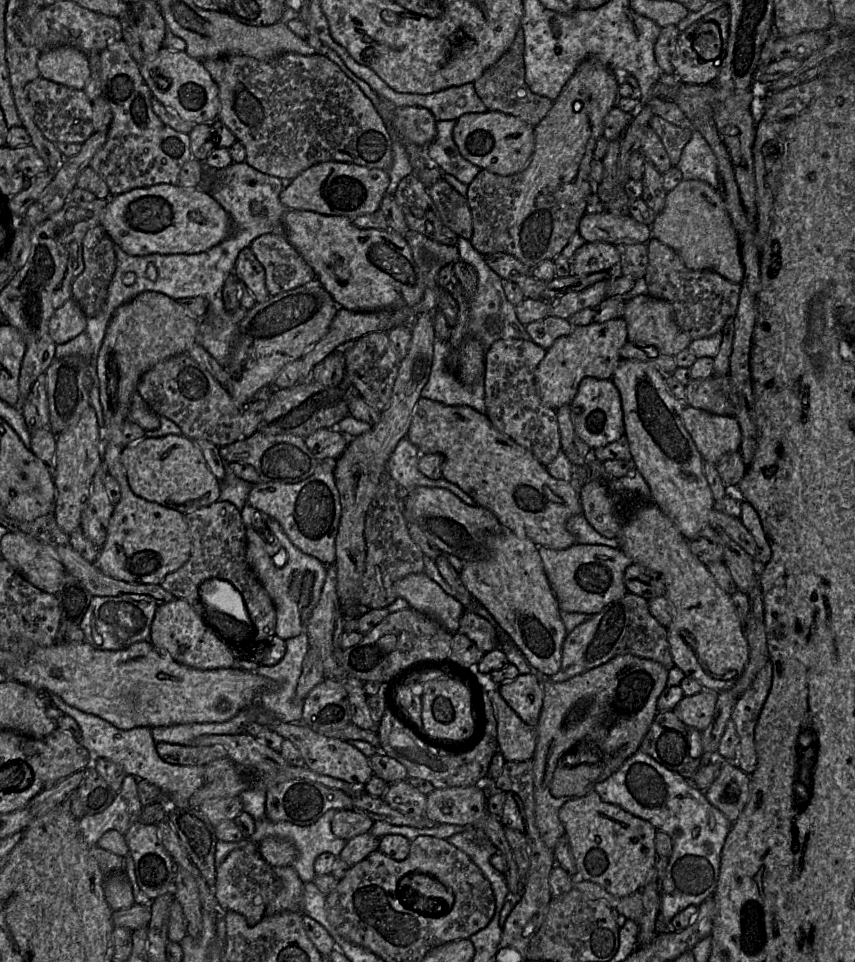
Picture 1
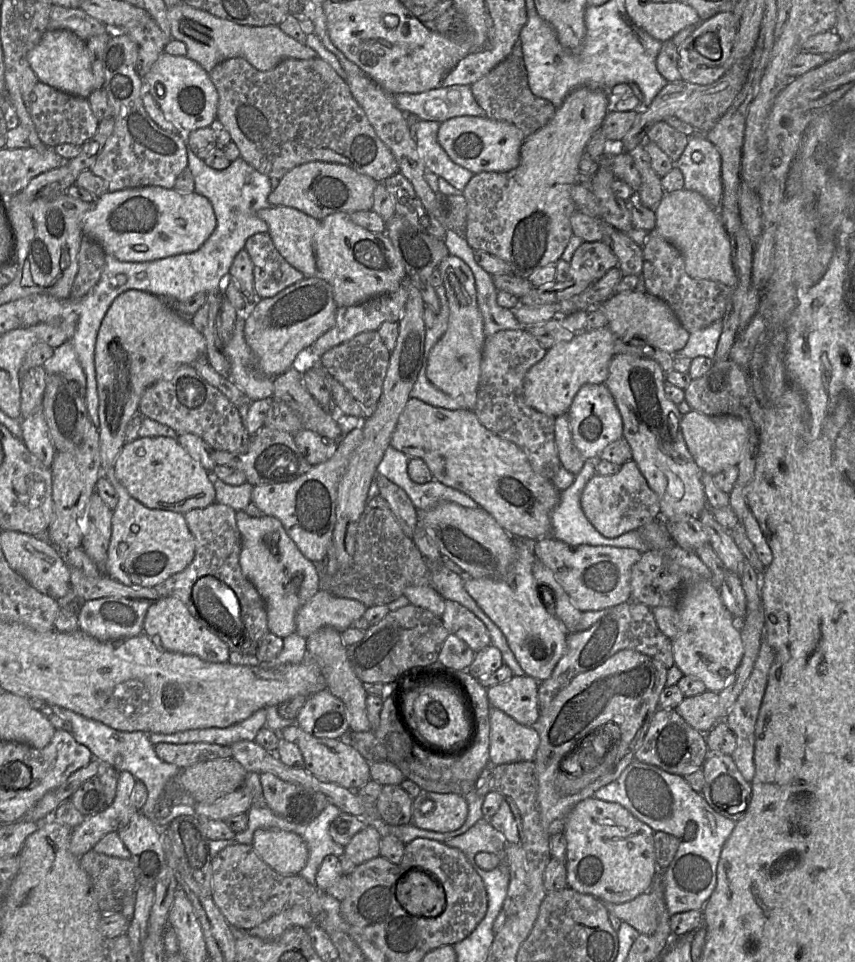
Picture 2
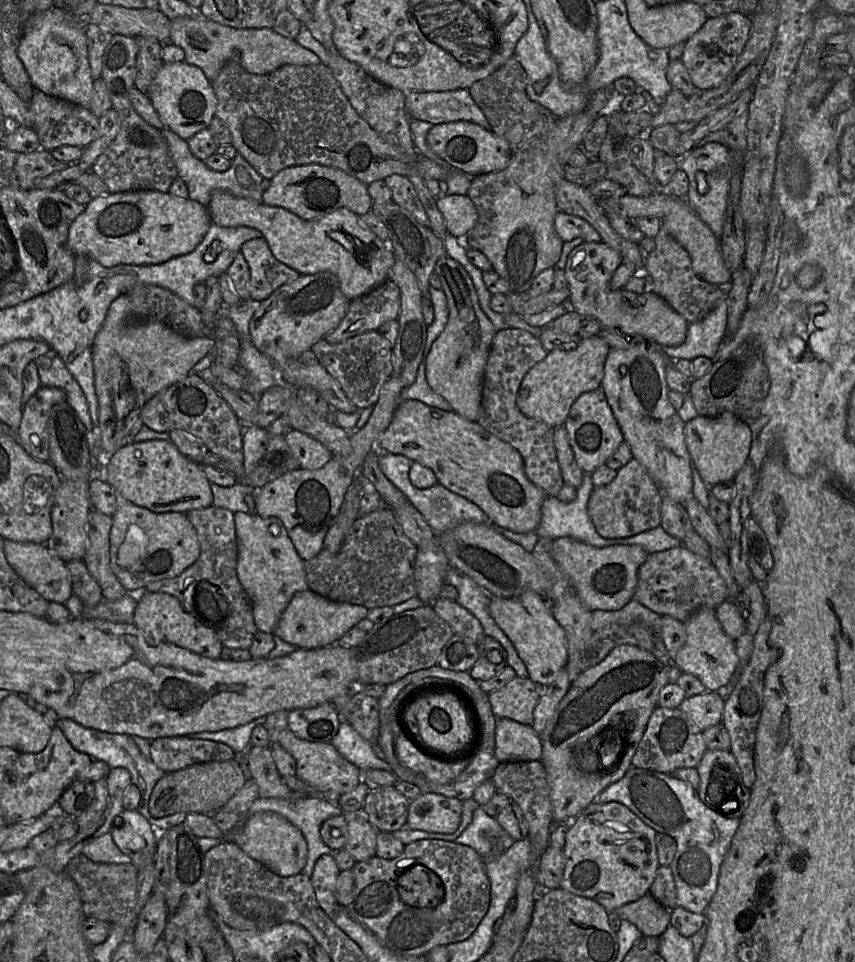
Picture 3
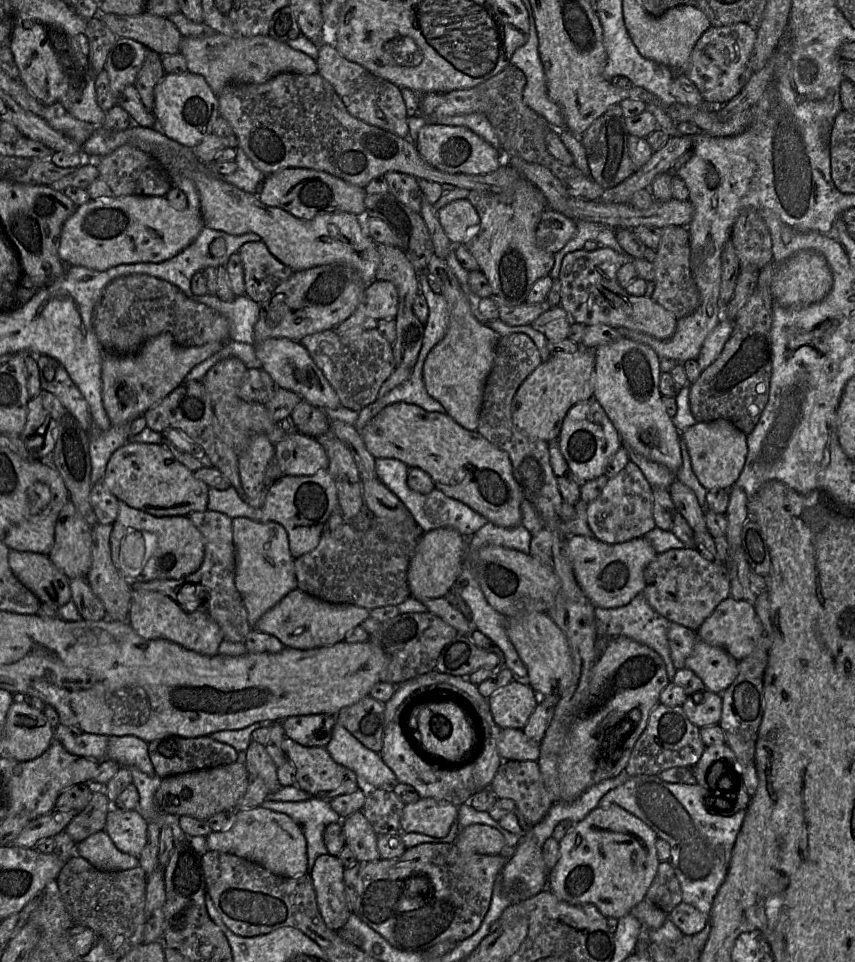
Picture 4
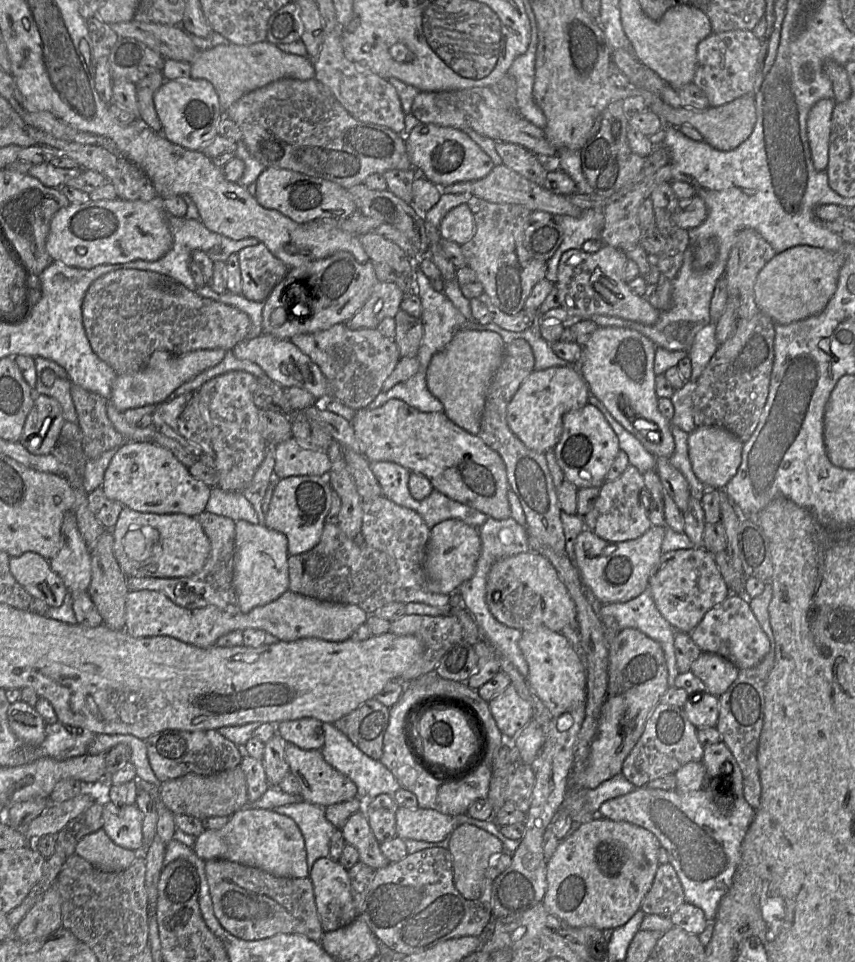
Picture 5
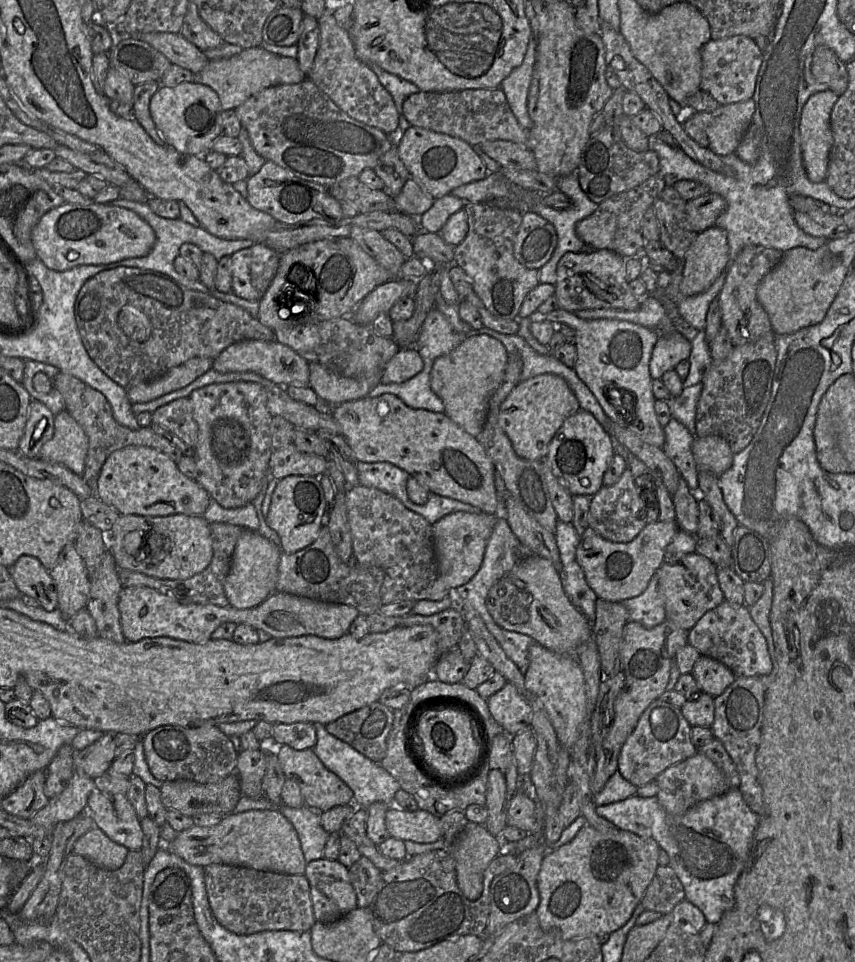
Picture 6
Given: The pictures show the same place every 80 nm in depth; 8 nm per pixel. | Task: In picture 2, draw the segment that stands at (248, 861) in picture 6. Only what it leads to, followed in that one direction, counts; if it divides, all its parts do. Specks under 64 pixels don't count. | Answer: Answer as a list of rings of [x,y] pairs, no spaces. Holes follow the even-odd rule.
[[[257,829],[252,846],[270,868],[282,875],[299,874],[308,858],[305,841],[286,830]]]

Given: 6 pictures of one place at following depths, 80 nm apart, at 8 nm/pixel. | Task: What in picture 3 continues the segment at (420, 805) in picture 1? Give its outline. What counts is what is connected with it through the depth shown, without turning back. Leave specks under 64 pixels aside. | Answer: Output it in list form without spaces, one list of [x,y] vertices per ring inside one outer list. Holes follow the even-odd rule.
[[[371,786],[363,815],[377,831],[394,832],[406,827],[410,801],[394,786]]]

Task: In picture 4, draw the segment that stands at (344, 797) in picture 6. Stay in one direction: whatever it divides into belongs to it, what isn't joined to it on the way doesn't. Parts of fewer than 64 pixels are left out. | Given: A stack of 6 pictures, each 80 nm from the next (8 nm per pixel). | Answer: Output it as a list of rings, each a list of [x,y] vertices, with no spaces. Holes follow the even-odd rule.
[[[285,737],[282,749],[296,768],[297,786],[308,792],[312,797],[327,801],[350,794],[363,787],[356,773],[349,768],[336,763],[325,747],[307,747]]]

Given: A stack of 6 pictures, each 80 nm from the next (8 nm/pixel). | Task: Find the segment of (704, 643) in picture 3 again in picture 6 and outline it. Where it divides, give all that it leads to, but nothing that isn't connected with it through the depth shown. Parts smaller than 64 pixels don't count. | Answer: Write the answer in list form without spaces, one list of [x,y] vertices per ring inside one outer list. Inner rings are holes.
[[[701,655],[692,672],[701,693],[712,697],[721,695],[736,679],[736,675],[723,663]]]

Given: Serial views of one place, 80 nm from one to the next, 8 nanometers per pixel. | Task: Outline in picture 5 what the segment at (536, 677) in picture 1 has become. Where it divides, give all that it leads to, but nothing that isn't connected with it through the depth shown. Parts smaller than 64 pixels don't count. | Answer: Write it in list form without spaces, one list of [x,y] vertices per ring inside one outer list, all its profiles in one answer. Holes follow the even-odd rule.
[[[510,684],[489,702],[490,712],[507,740],[513,740],[532,720],[533,707]]]

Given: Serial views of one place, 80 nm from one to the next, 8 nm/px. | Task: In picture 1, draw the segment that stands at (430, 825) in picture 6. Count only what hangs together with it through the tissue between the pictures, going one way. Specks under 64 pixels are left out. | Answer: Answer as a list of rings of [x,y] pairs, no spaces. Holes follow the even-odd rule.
[[[483,785],[469,787],[434,788],[426,795],[425,816],[437,824],[453,824],[459,826],[473,826],[475,829],[482,829],[486,836],[496,846],[498,853],[504,858],[506,883],[510,895],[521,894],[523,885],[521,883],[518,867],[514,860],[512,850],[505,837],[505,827],[499,818],[493,817],[487,811],[487,788]]]

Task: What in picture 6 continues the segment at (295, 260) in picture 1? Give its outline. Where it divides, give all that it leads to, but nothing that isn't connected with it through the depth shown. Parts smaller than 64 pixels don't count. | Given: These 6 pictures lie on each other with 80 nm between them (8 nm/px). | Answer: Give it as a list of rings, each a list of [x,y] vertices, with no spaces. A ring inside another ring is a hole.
[[[263,243],[233,253],[232,293],[250,301],[261,300],[277,272],[279,255]]]

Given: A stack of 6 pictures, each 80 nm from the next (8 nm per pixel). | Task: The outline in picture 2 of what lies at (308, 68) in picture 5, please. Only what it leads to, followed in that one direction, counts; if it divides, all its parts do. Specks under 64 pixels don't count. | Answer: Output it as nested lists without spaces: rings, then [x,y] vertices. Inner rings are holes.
[[[186,3],[167,8],[167,20],[171,37],[185,43],[186,56],[199,63],[207,72],[232,57],[243,57],[256,69],[267,71],[284,59],[306,60],[319,56],[312,48],[285,34],[279,25],[241,25]]]

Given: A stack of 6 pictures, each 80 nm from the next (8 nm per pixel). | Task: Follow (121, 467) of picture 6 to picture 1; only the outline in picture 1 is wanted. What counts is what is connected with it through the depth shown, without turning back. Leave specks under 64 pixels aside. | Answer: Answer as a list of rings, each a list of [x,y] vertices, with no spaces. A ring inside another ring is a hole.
[[[184,435],[144,437],[123,448],[121,463],[130,488],[147,501],[175,509],[183,514],[218,501],[220,480],[210,471],[200,448]]]

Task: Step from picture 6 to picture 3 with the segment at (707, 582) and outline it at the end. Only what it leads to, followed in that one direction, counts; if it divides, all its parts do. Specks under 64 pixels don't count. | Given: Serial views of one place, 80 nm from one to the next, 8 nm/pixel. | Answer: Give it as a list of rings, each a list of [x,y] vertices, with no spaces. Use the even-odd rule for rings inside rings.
[[[679,545],[648,554],[638,569],[637,587],[633,598],[660,616],[670,616],[685,622],[699,609],[716,609],[728,599],[728,594],[724,580],[709,559]]]

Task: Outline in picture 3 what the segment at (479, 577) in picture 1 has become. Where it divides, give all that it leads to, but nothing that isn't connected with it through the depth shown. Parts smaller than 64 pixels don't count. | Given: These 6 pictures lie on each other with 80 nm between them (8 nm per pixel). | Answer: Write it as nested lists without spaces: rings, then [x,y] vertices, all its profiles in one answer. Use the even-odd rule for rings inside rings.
[[[527,590],[512,598],[490,596],[489,613],[513,644],[528,671],[528,678],[541,688],[552,684],[566,667],[568,652],[563,628],[547,609],[546,599]]]

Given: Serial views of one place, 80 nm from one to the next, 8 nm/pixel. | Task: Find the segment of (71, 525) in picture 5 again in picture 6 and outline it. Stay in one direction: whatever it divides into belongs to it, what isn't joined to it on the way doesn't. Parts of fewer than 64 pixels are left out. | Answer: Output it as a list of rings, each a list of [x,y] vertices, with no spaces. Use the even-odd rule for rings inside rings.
[[[75,542],[65,545],[49,574],[57,590],[57,609],[70,621],[80,610],[86,608],[90,596],[90,578]]]

